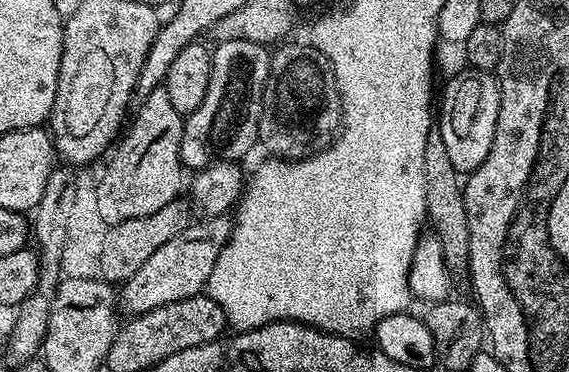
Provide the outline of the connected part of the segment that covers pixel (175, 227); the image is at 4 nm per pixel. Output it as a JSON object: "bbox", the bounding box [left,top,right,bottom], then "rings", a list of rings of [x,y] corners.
{"bbox":[98,198,193,282],"rings":[[[176,198],[161,210],[153,210],[153,214],[145,214],[145,218],[129,218],[120,224],[113,224],[102,233],[103,245],[98,245],[98,275],[108,282],[122,282],[133,278],[141,266],[160,246],[165,246],[169,238],[177,238],[192,223],[193,215],[187,209],[183,198]]]}

